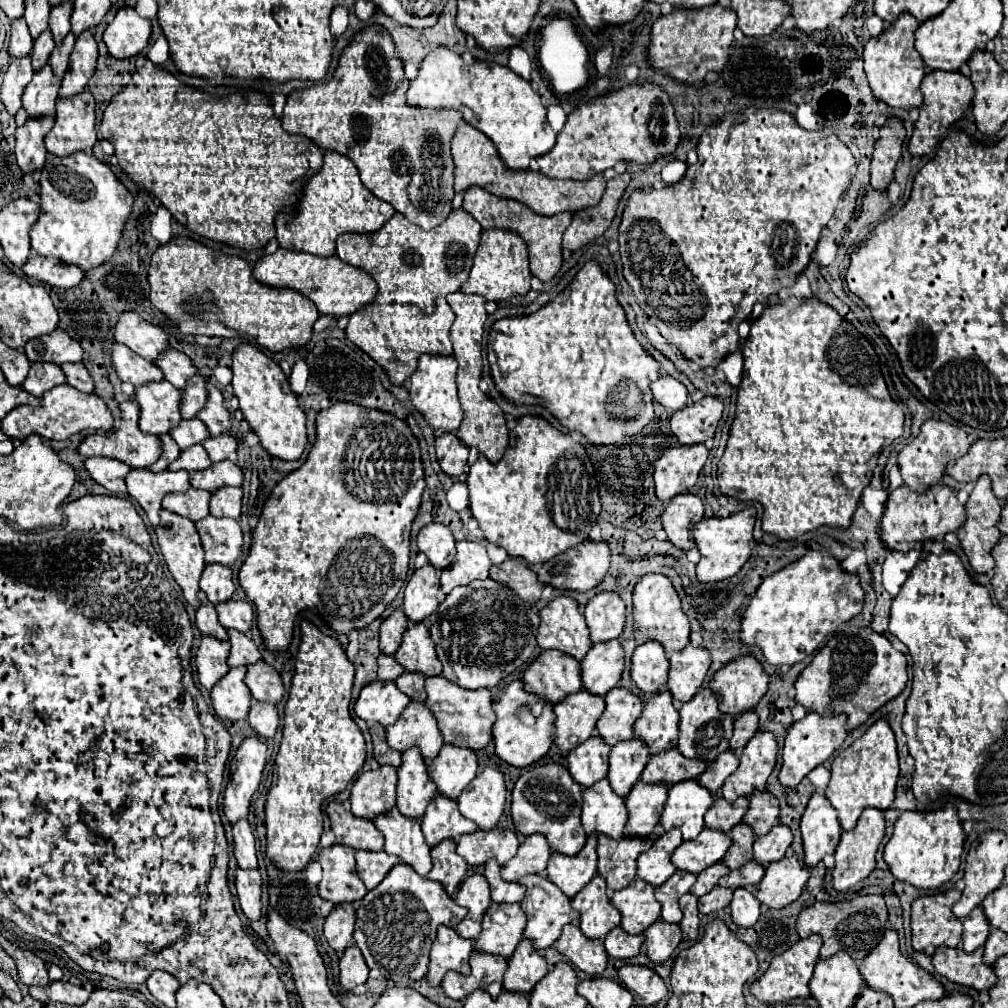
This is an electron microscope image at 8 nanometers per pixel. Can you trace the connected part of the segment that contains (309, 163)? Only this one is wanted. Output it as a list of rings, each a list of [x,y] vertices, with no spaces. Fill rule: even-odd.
[[[145,58],[143,66],[137,68],[131,74],[131,84],[123,86],[121,92],[115,94],[111,98],[111,102],[107,104],[107,108],[103,112],[103,120],[101,120],[101,134],[103,134],[103,138],[107,138],[113,144],[115,156],[119,160],[119,166],[129,174],[129,178],[133,182],[141,182],[147,192],[155,192],[157,198],[161,200],[161,204],[173,214],[173,218],[177,222],[183,222],[193,232],[197,232],[197,234],[201,234],[205,238],[225,242],[225,244],[231,244],[231,246],[239,246],[239,248],[245,248],[245,250],[263,248],[273,238],[273,234],[275,234],[275,214],[279,210],[285,210],[285,206],[295,204],[293,200],[297,200],[297,190],[301,188],[301,180],[307,180],[309,176],[313,176],[323,164],[323,150],[313,140],[309,140],[305,136],[289,134],[281,126],[281,120],[275,116],[271,100],[265,98],[263,94],[233,92],[233,94],[225,94],[225,96],[213,96],[213,94],[203,92],[201,88],[181,86],[179,80],[171,72],[167,72],[165,68],[153,64],[149,58]]]

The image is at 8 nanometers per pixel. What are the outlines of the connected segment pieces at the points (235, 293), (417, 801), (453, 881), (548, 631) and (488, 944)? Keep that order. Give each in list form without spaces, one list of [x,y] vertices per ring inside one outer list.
[[[175,236],[153,252],[147,280],[151,286],[149,298],[153,306],[163,314],[167,314],[183,334],[245,338],[271,352],[281,352],[293,346],[307,344],[313,334],[313,324],[319,318],[319,310],[301,292],[271,288],[261,282],[255,282],[247,260],[225,254],[223,250],[217,250],[217,248],[205,246],[203,242],[197,242],[187,236]]]
[[[417,746],[403,752],[403,762],[397,768],[397,774],[397,808],[409,818],[421,818],[435,796],[437,786],[433,786],[425,758],[421,758],[421,750],[417,750]]]
[[[443,840],[431,848],[433,868],[427,874],[429,880],[437,880],[445,886],[447,894],[457,894],[461,882],[467,878],[467,862],[455,852],[453,840]]]
[[[557,596],[553,598],[543,610],[541,610],[541,624],[539,624],[539,634],[537,634],[537,644],[547,650],[547,648],[557,648],[561,652],[567,652],[581,660],[587,650],[591,648],[593,642],[589,642],[589,628],[585,626],[585,618],[579,612],[579,604],[571,596]]]
[[[491,904],[489,910],[485,912],[483,918],[483,930],[479,938],[475,940],[475,948],[489,952],[489,954],[499,954],[505,958],[511,958],[515,952],[517,944],[521,942],[521,930],[525,930],[525,912],[521,910],[519,904]]]

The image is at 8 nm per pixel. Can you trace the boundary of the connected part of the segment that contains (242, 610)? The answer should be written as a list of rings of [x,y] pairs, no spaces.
[[[229,600],[223,604],[217,604],[217,614],[219,614],[219,622],[223,628],[227,630],[239,630],[243,634],[251,632],[251,622],[253,622],[253,610],[249,606],[249,602],[245,600]]]

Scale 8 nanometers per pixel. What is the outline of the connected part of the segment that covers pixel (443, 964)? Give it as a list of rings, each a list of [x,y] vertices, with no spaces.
[[[439,926],[437,938],[429,954],[429,972],[427,978],[433,986],[439,986],[447,970],[469,974],[469,952],[473,942],[461,938],[453,928]]]

